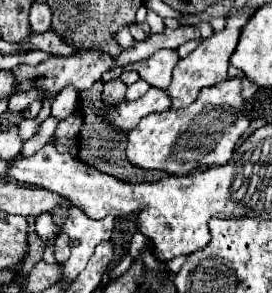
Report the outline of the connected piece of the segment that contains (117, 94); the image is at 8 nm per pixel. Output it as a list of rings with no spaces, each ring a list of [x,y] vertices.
[[[113,79],[113,81],[107,81],[103,89],[109,89],[109,91],[103,91],[103,101],[109,103],[109,105],[117,105],[125,99],[125,91],[127,91],[127,85],[121,81],[121,79]]]

